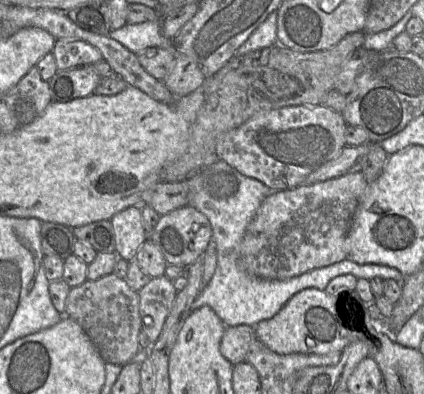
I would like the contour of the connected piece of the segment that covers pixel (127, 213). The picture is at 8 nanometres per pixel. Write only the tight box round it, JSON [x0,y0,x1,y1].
[110,207,148,262]

